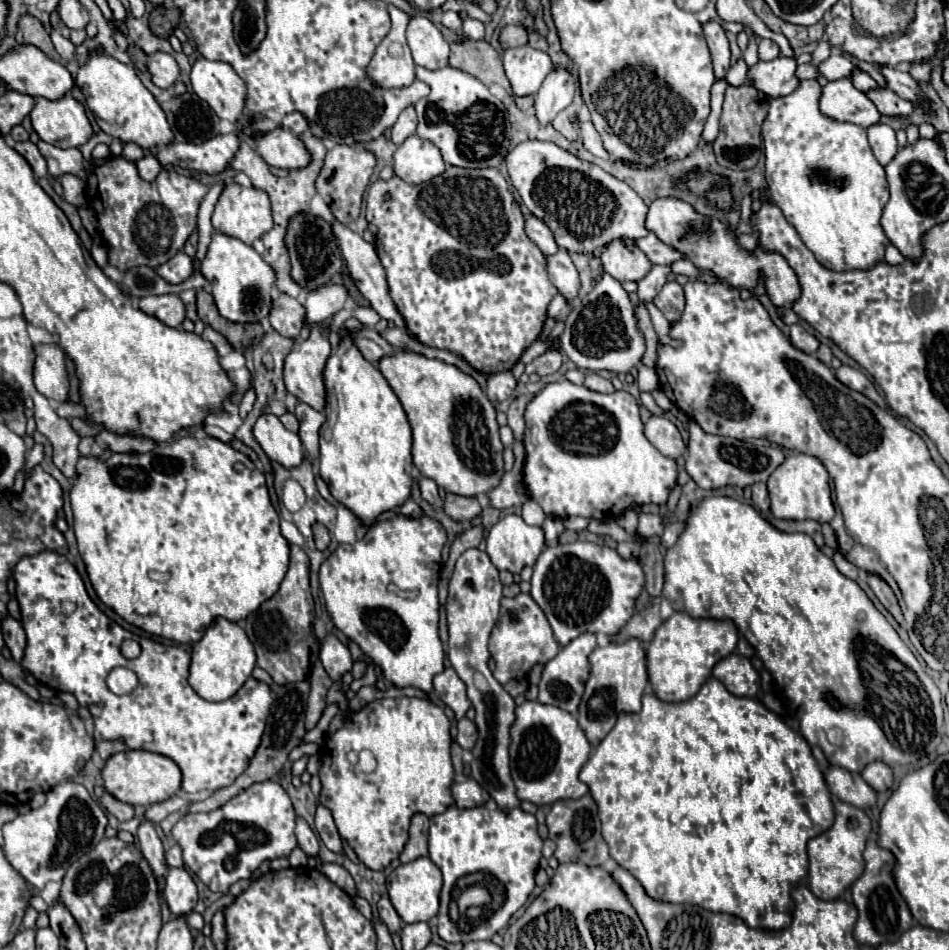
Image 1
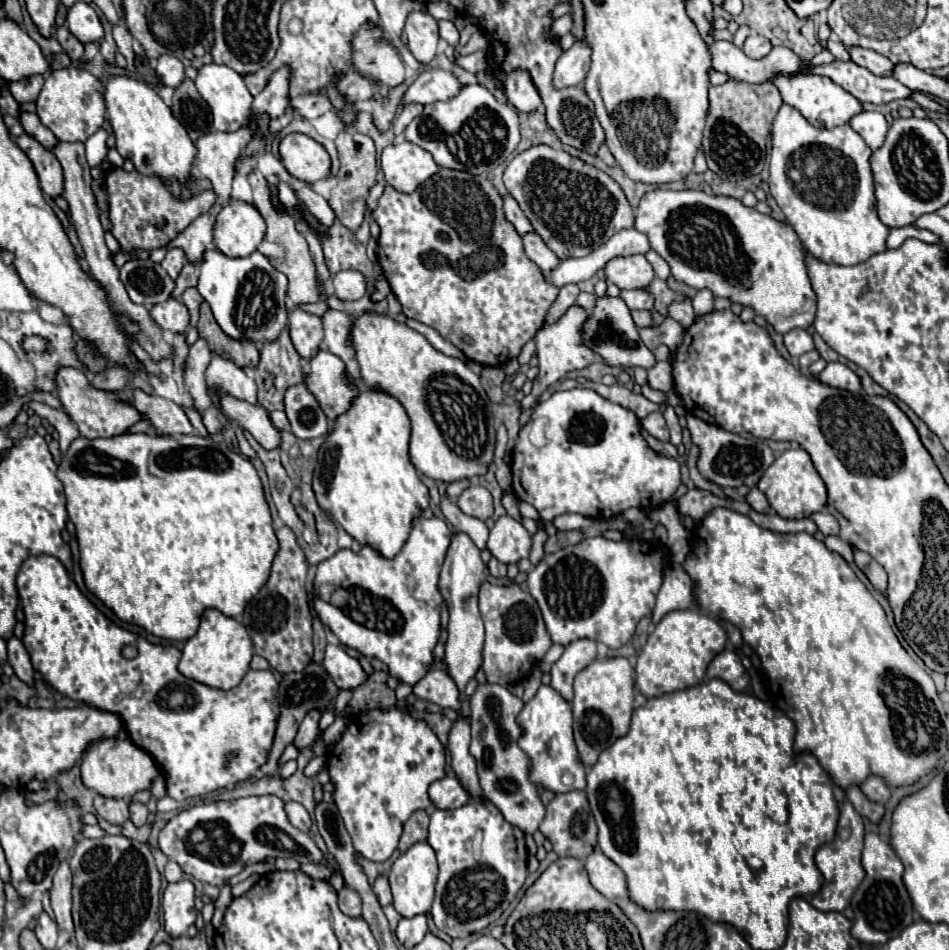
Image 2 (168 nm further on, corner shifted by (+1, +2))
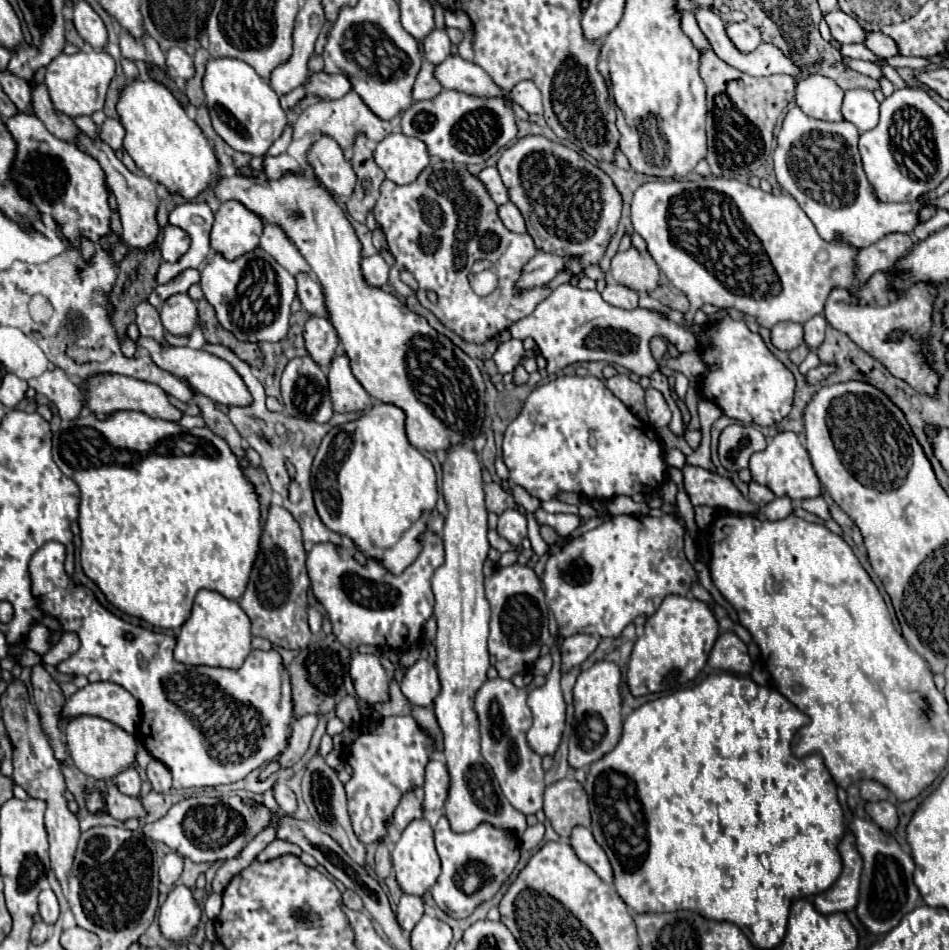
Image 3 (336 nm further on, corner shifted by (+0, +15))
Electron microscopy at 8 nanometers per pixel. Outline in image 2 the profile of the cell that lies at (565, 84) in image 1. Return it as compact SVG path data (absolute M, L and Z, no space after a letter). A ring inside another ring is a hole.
M581 39L557 61L553 73L555 87L563 89L583 83L585 73L589 71L589 63L591 63L591 49L589 45L585 45L585 39Z

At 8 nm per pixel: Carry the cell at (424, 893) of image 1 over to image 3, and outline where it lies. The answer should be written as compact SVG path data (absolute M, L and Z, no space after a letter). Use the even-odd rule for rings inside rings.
M414 820L408 824L408 828L402 832L400 840L394 844L392 864L394 864L396 880L398 880L398 886L402 888L402 892L422 896L424 892L428 892L434 886L434 882L440 874L440 858L434 848L432 826L426 820Z

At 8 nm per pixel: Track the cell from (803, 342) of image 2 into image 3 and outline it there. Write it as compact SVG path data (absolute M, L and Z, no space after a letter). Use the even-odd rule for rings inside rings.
M786 322L786 324L776 324L772 328L772 344L778 350L794 350L796 346L804 344L804 326L796 322Z

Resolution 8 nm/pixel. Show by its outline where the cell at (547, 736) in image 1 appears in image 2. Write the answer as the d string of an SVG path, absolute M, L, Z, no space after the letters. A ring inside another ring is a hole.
M541 685L537 695L525 703L517 721L525 729L523 737L519 739L519 747L529 755L529 759L533 763L531 781L535 785L543 785L545 789L551 789L555 793L565 793L571 789L585 789L585 767L579 763L577 747L573 741L571 705L555 689ZM563 773L573 775L571 785L563 783L563 779L561 779Z

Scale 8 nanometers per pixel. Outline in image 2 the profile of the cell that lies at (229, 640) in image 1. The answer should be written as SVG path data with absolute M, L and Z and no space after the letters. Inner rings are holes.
M205 609L205 613L201 615L199 631L191 639L187 639L183 647L179 671L185 677L205 683L209 687L233 689L247 673L251 657L253 657L253 643L251 643L251 637L247 635L247 629L239 621L223 615L217 609Z

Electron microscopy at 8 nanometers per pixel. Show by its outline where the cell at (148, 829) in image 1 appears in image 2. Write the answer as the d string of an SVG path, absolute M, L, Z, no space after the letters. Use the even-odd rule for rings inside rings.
M129 801L129 811L131 811L131 821L139 827L139 825L145 825L147 823L147 805L139 803L139 801Z

